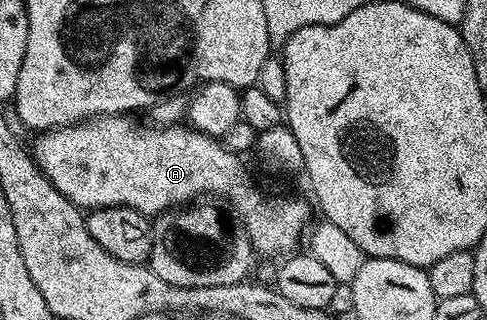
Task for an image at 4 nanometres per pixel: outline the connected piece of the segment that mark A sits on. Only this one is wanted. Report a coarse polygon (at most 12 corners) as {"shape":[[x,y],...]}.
{"shape":[[108,114],[39,133],[33,159],[87,211],[227,198],[259,255],[289,256],[309,201],[265,194],[186,124]]}

